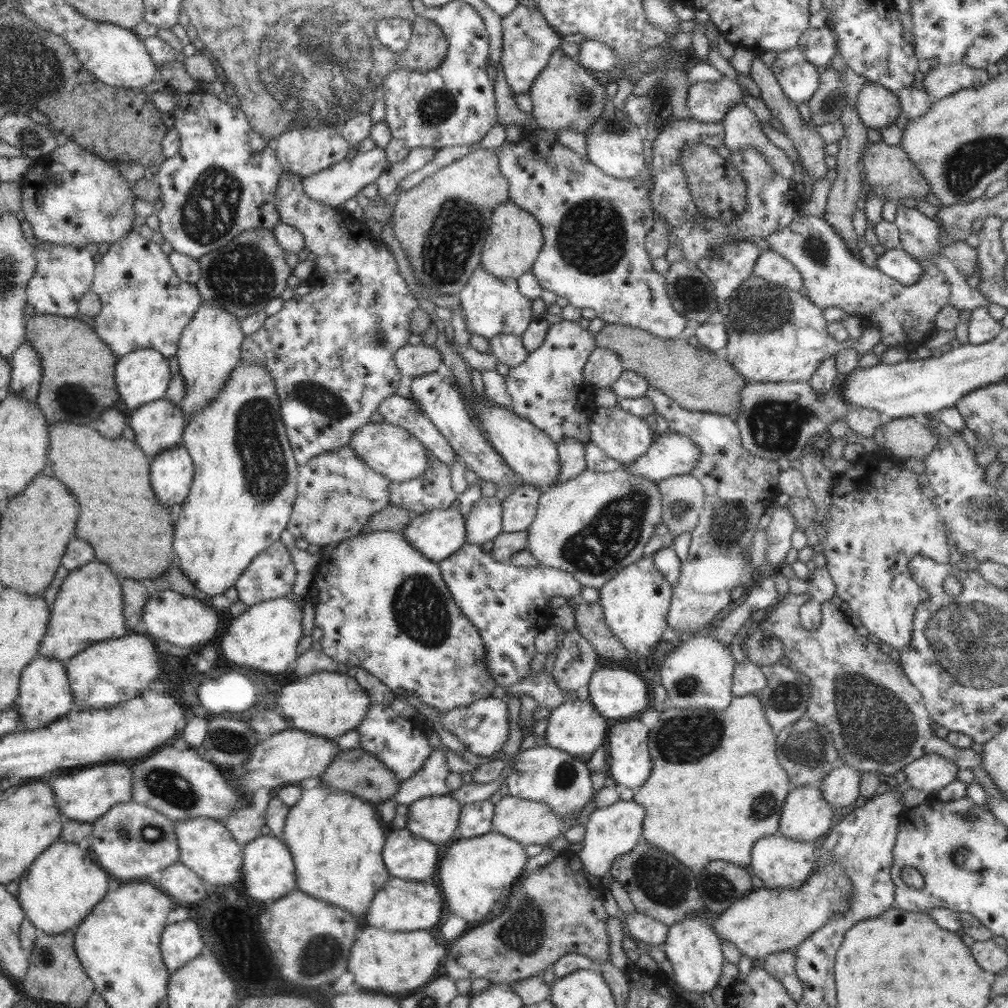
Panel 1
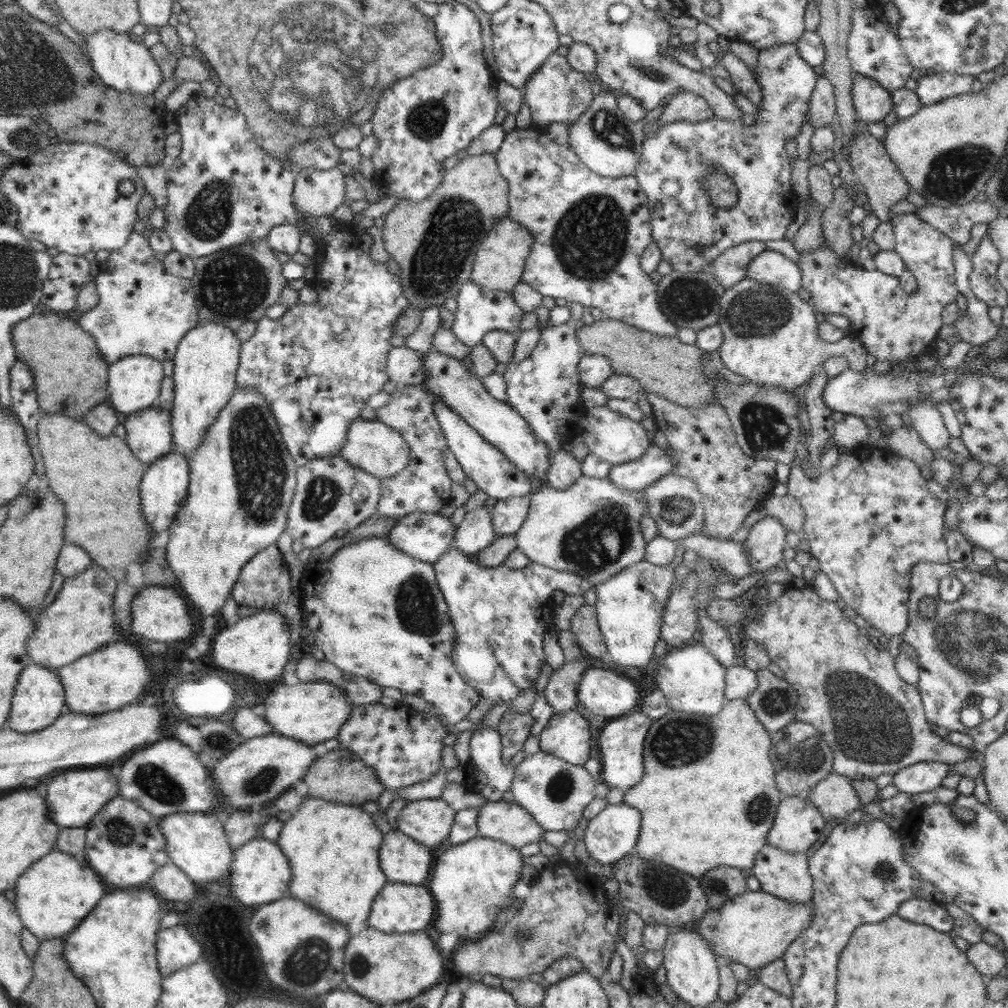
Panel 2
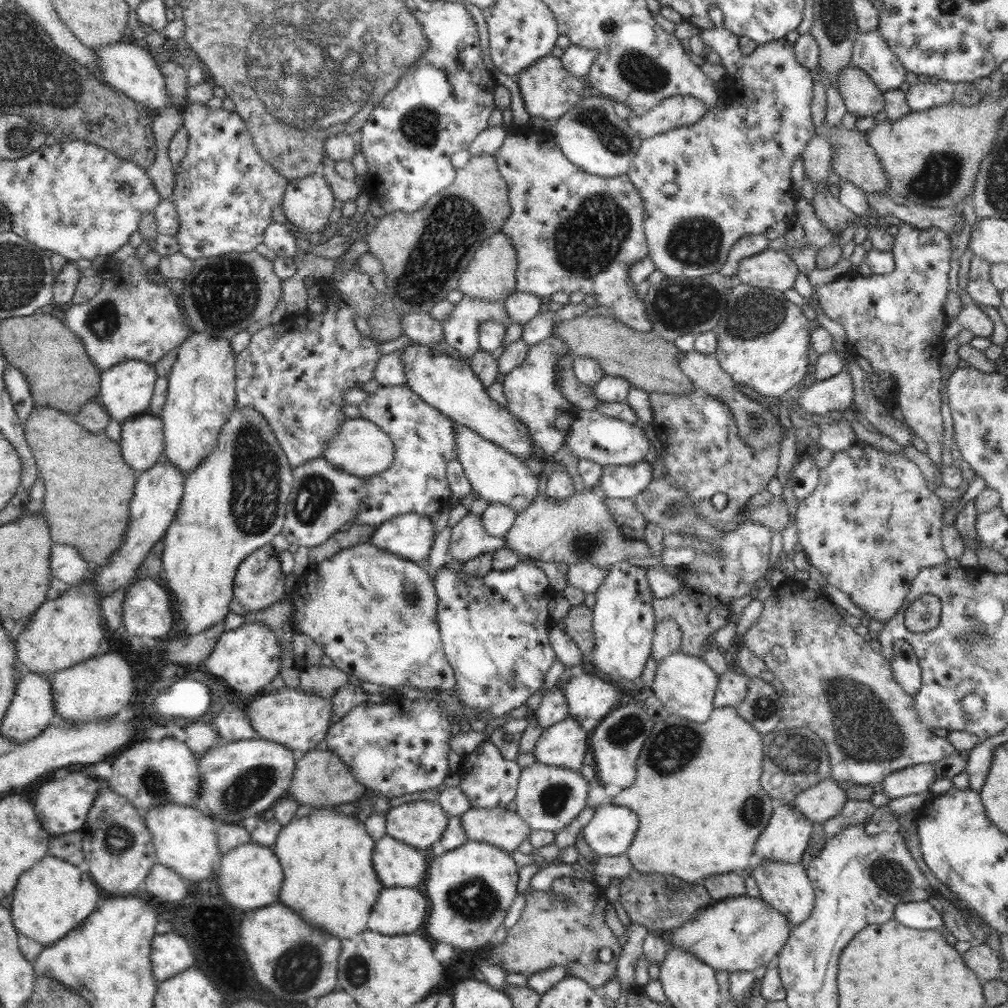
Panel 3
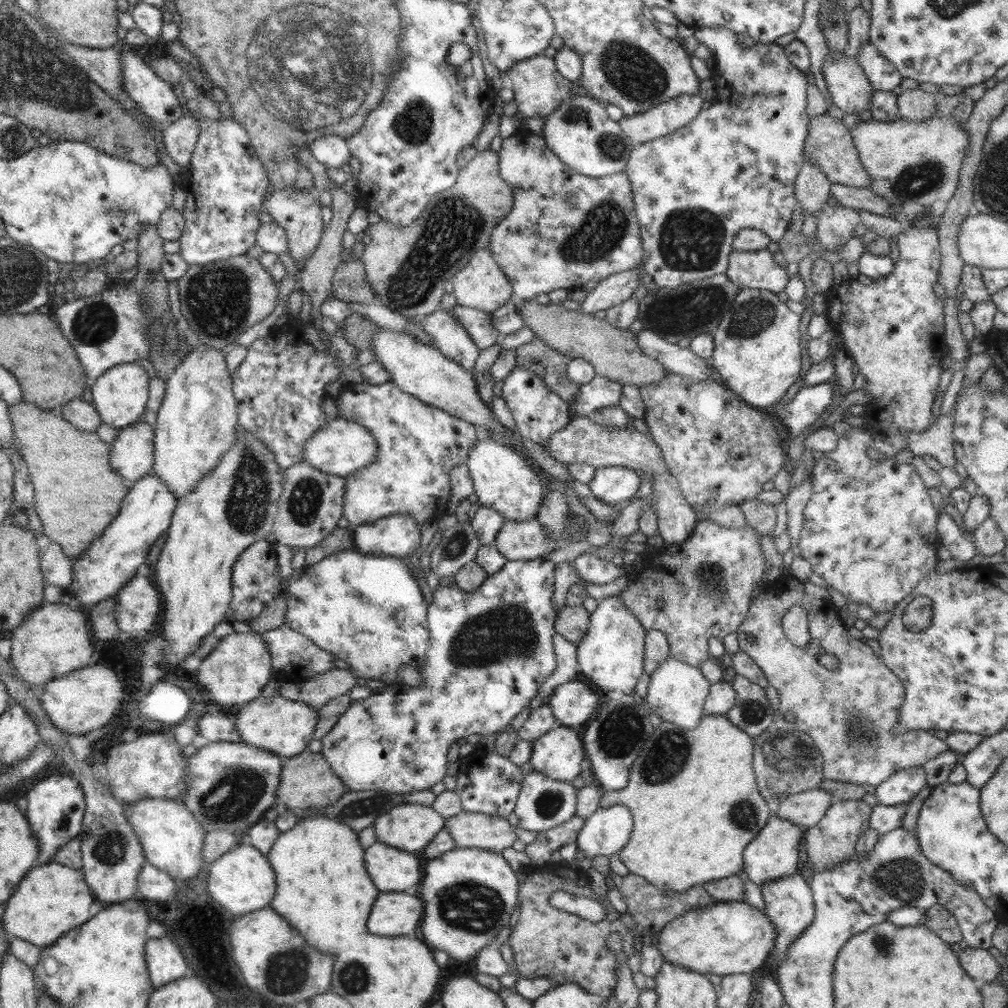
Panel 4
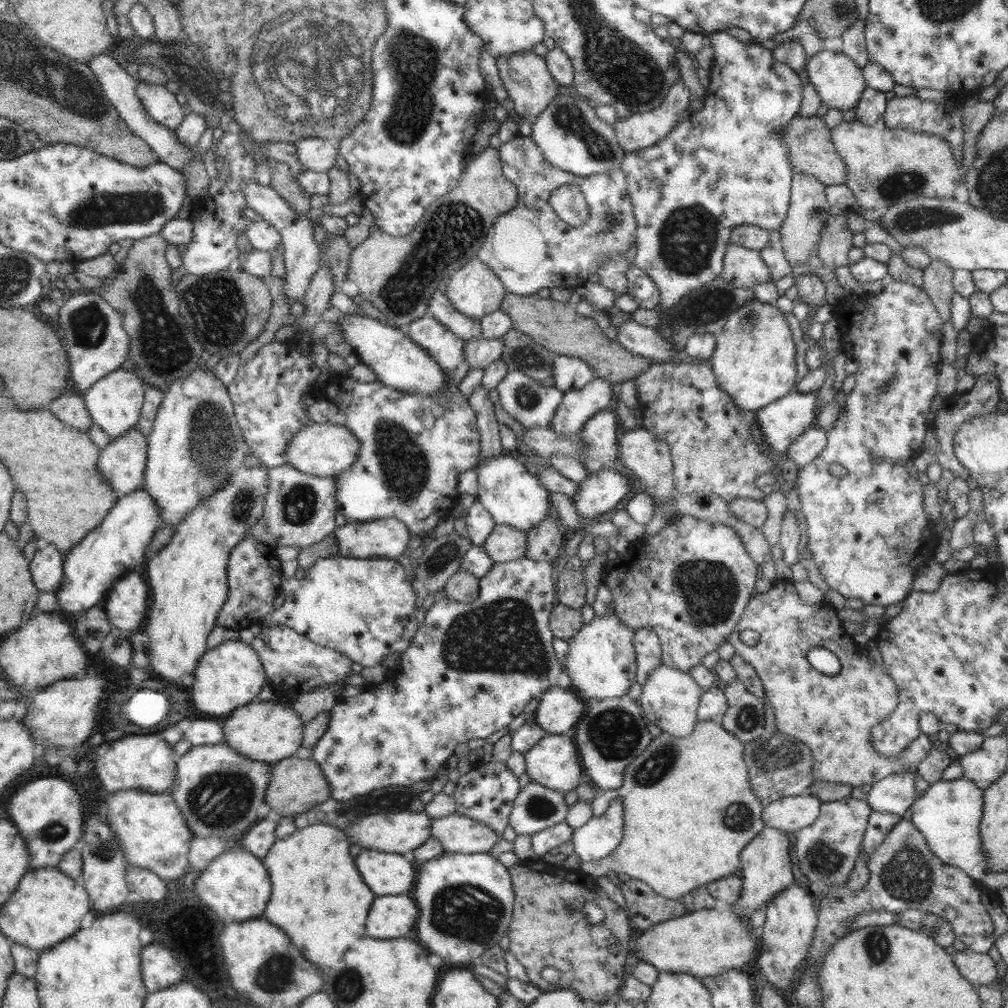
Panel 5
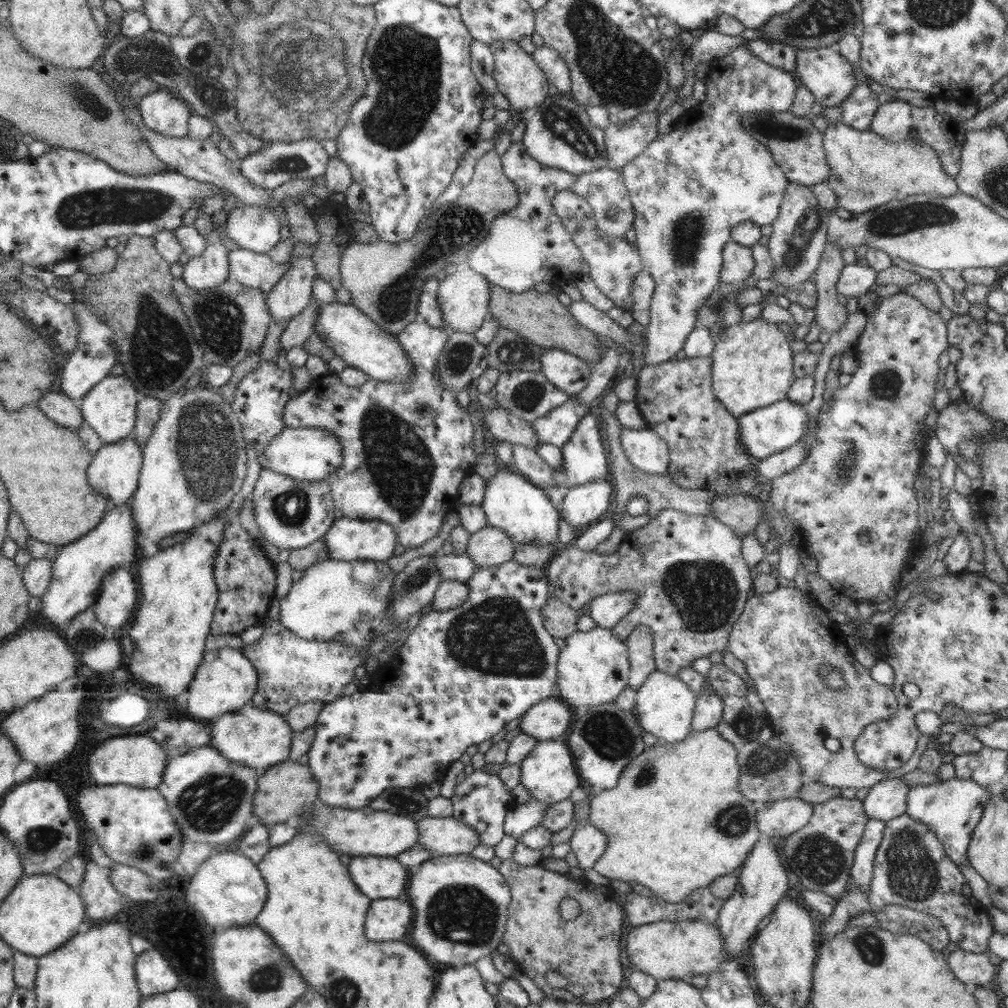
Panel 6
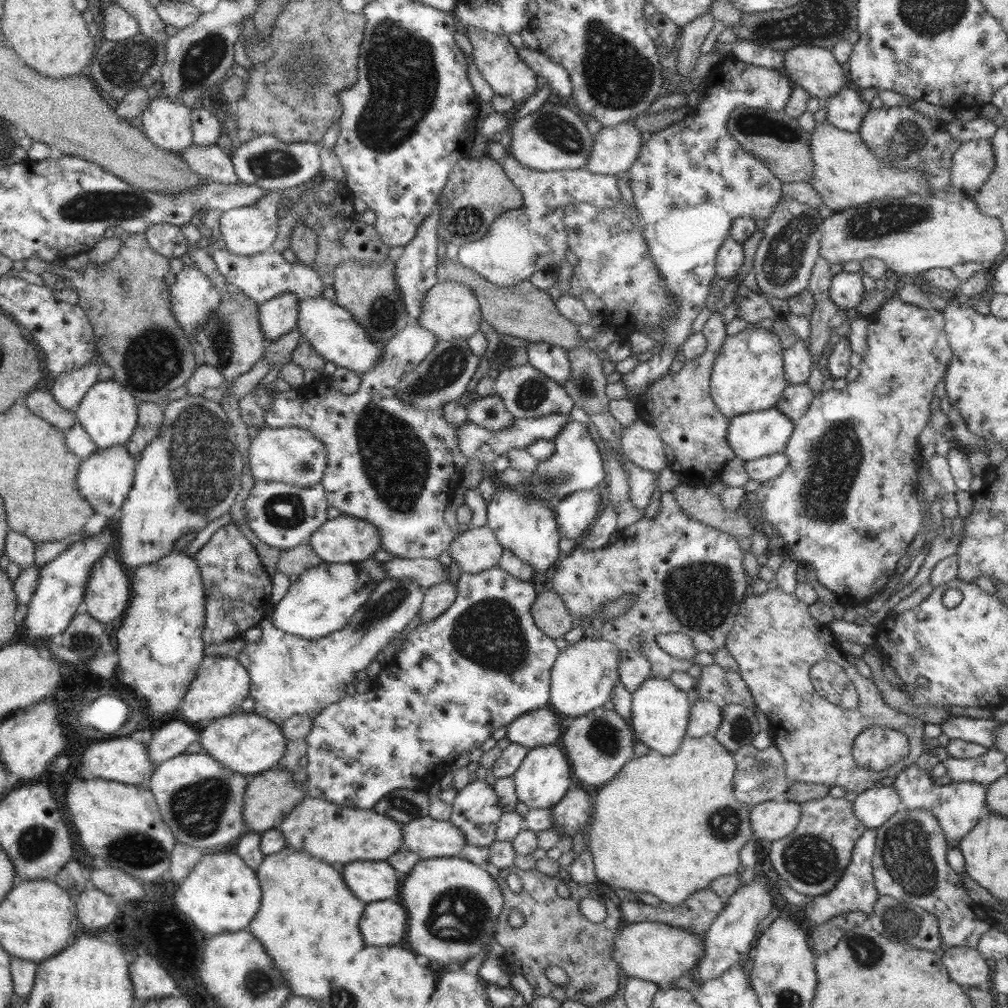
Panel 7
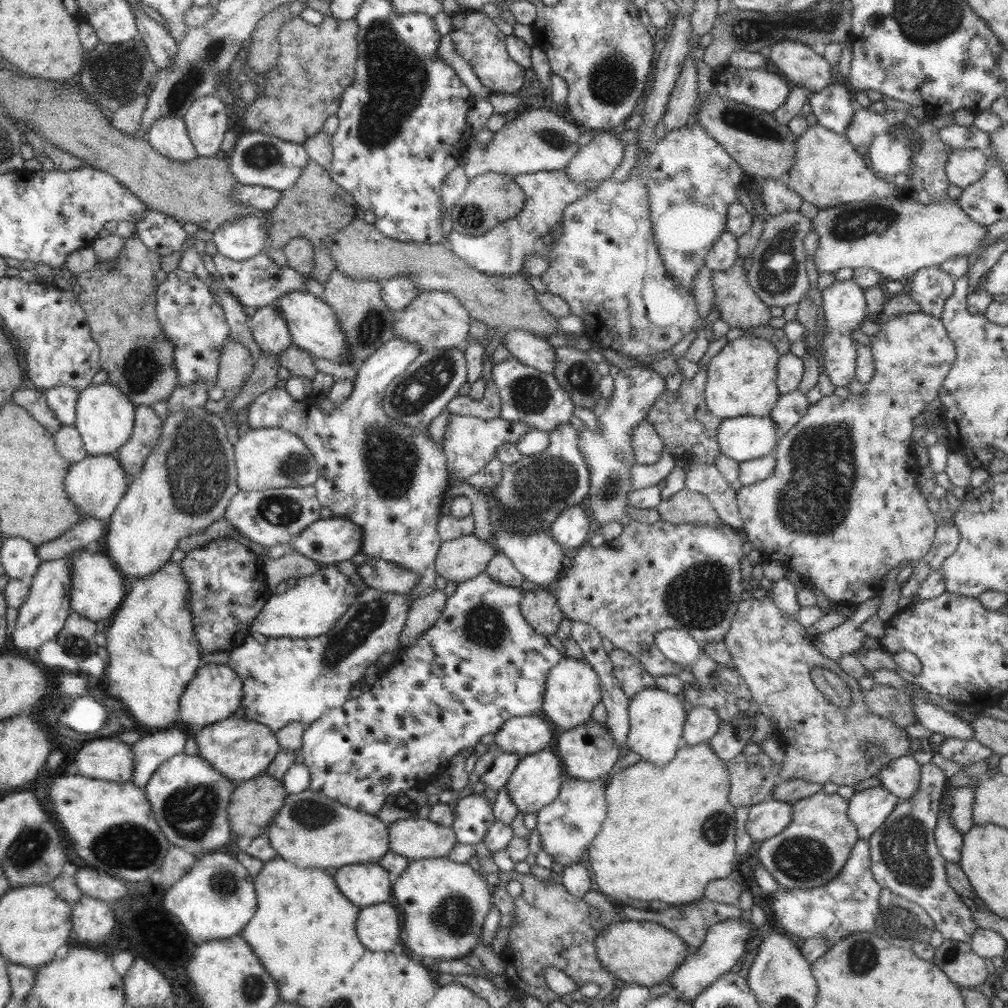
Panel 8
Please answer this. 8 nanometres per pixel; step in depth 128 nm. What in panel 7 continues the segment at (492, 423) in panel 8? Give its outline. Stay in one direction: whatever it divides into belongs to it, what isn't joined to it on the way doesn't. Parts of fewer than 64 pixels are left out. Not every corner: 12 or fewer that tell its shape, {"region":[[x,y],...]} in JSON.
{"region":[[569,414],[514,419],[501,431],[468,420],[457,426],[460,452],[488,470],[510,448],[554,437]]}

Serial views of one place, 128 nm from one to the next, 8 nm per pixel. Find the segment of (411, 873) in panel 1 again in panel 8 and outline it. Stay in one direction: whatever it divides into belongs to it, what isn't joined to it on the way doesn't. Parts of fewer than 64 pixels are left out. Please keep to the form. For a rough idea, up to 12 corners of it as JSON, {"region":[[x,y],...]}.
{"region":[[379,864],[338,867],[341,893],[361,908],[392,899]]}

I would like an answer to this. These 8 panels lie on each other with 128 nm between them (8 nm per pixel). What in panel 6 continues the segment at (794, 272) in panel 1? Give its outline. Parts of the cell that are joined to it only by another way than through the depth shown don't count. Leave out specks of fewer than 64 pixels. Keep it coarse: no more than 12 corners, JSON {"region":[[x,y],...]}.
{"region":[[729,241],[720,278],[734,284],[751,276],[750,247]]}

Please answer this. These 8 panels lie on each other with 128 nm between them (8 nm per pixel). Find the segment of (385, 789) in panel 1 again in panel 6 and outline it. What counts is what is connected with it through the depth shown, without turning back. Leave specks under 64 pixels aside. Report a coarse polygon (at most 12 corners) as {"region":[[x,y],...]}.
{"region":[[290,758],[257,778],[252,812],[286,822],[319,804],[308,765]]}

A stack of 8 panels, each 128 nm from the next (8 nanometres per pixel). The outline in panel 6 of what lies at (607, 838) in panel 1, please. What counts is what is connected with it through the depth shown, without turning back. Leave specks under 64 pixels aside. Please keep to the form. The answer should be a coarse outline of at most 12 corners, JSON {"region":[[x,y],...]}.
{"region":[[578,826],[569,840],[582,870],[606,850],[606,835]]}

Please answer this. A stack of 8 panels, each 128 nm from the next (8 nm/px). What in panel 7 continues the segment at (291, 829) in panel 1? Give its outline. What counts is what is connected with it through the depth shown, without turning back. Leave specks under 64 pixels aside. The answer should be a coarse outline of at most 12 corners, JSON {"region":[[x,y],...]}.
{"region":[[288,846],[248,930],[316,1002],[366,945],[365,902]]}

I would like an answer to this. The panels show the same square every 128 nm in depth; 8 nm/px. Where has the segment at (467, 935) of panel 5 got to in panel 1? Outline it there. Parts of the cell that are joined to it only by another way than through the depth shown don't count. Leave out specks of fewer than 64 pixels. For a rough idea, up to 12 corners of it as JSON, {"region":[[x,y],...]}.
{"region":[[499,832],[460,839],[438,864],[448,910],[484,922],[528,858]]}

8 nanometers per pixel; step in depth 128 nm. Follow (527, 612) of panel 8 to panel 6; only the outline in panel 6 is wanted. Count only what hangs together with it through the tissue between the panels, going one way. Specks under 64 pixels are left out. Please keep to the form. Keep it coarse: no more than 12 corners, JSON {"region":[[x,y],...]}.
{"region":[[553,595],[542,608],[544,628],[565,640],[577,631],[578,612]]}

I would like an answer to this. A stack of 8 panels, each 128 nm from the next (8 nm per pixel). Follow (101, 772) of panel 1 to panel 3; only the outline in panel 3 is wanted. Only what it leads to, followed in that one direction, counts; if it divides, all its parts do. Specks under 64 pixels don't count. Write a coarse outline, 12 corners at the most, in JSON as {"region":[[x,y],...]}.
{"region":[[70,774],[33,796],[54,837],[80,829],[103,780]]}

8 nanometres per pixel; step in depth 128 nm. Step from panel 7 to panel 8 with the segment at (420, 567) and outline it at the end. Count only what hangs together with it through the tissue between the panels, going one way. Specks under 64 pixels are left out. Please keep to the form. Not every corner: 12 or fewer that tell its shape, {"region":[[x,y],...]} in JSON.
{"region":[[381,558],[357,572],[369,588],[408,595],[420,575]]}

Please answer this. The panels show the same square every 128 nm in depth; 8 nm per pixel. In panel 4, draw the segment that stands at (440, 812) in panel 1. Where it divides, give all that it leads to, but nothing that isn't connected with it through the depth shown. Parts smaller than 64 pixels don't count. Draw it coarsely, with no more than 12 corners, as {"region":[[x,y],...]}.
{"region":[[396,804],[376,842],[418,853],[443,829],[431,806]]}

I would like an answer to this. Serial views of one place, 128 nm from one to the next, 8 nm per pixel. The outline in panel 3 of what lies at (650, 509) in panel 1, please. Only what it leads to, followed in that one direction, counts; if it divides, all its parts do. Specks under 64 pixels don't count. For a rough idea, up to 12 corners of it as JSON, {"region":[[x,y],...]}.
{"region":[[599,487],[539,494],[503,537],[519,557],[609,567],[650,558]]}

